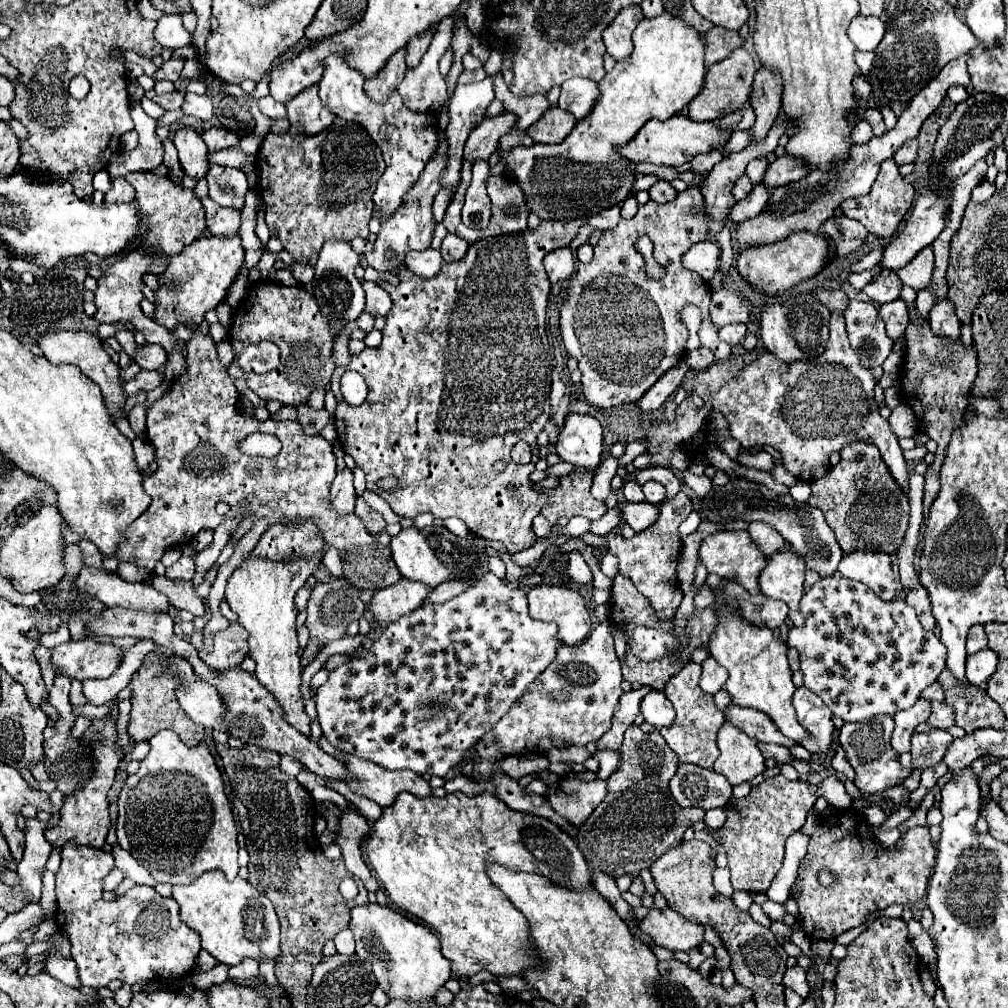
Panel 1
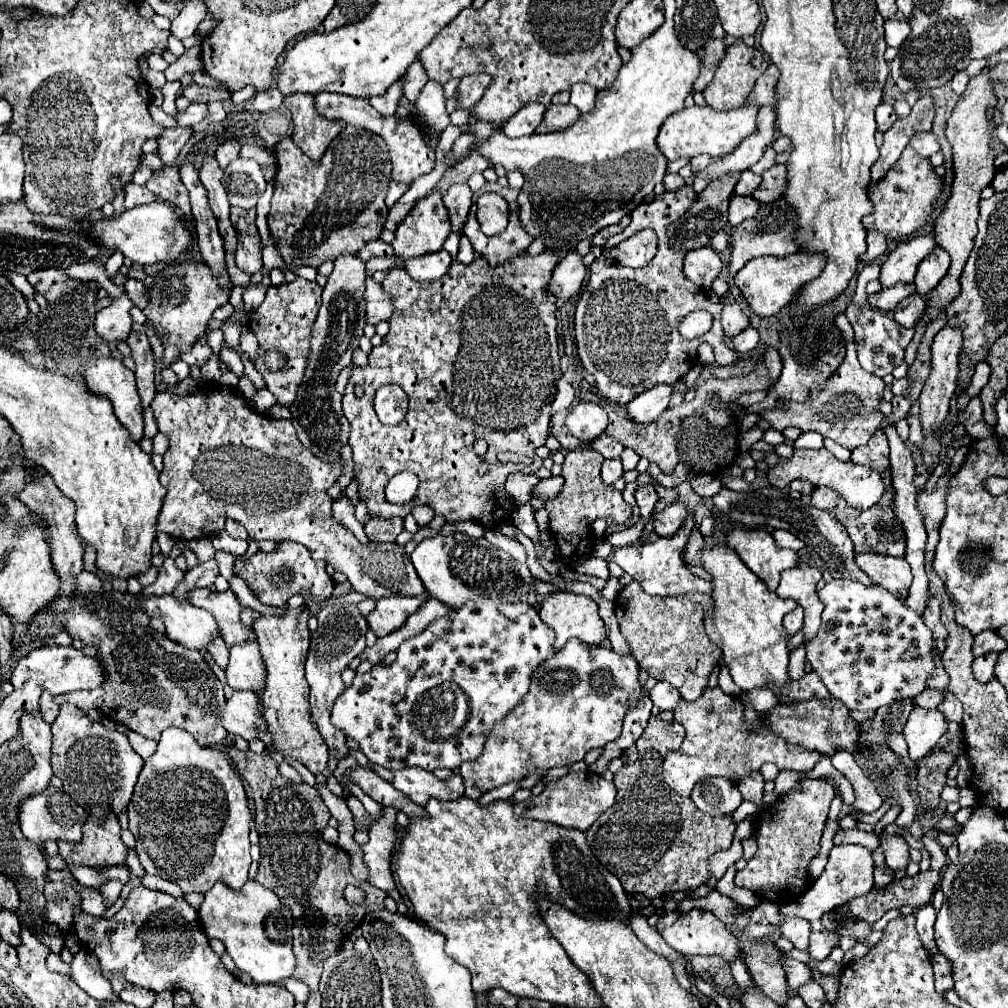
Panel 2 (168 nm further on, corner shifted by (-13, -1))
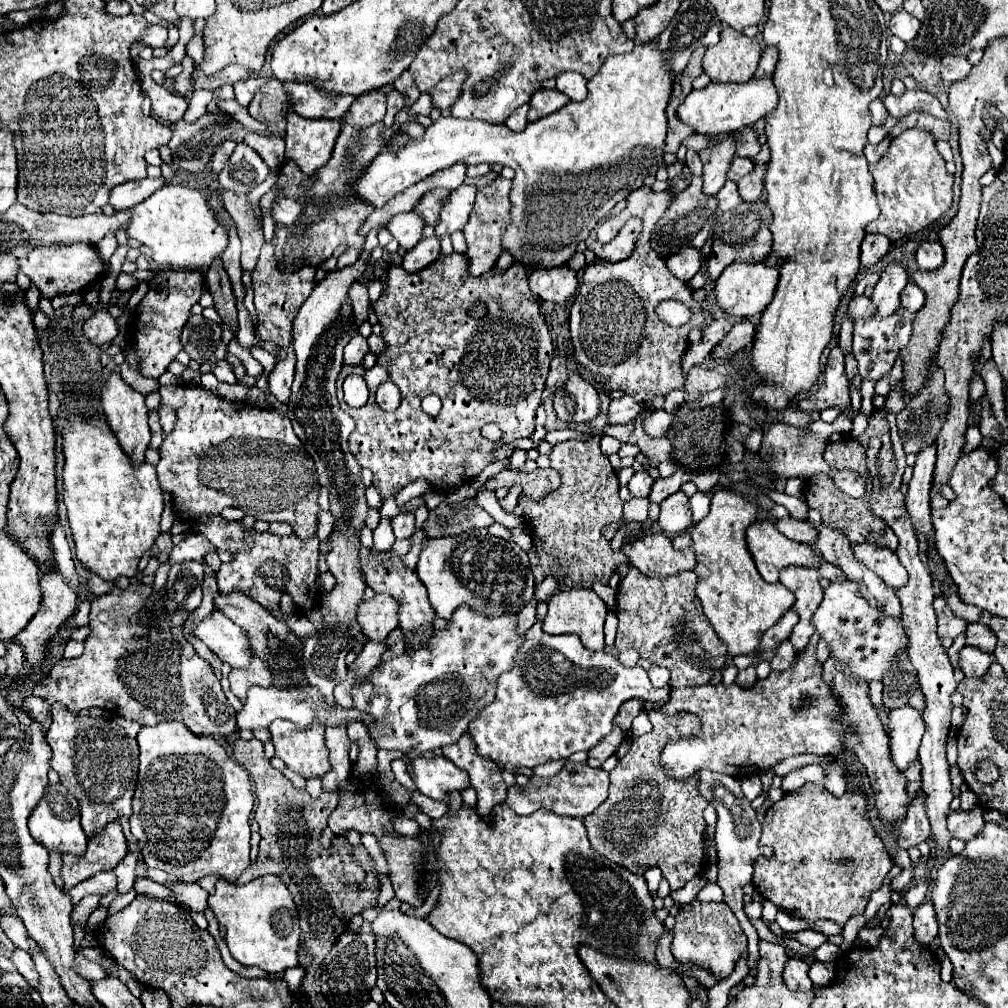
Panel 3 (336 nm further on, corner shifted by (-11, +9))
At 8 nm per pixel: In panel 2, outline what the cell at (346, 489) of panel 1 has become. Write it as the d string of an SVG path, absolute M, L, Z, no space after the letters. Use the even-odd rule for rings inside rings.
M340 496L338 500L334 500L332 510L334 510L334 518L338 522L342 522L342 526L350 528L354 532L354 536L360 538L362 542L368 542L368 536L364 532L364 526L354 518L354 506L352 506L352 502L350 502L348 496Z

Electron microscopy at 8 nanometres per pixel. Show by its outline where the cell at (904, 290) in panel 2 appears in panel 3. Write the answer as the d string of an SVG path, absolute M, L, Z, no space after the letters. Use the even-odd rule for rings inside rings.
M854 296L848 304L848 316L852 320L858 320L858 318L864 318L864 316L872 316L876 312L876 306L872 304L870 298L866 296Z

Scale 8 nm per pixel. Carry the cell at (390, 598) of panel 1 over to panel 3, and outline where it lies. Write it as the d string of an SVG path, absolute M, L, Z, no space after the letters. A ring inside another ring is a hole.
M376 594L358 606L356 620L368 640L384 642L398 626L398 604L388 594Z

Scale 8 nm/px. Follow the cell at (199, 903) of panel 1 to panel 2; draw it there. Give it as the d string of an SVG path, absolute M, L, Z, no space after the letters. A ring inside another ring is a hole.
M216 882L210 892L204 894L204 902L198 910L202 930L208 938L224 942L226 952L234 964L250 974L258 984L278 984L292 976L294 954L292 954L292 914L258 882L246 882L242 890L232 890L224 882Z

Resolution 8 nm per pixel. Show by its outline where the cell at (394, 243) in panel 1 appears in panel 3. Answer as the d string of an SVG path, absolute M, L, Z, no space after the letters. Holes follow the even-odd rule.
M448 188L430 190L430 192L426 192L426 194L422 196L420 206L416 206L414 210L420 212L420 216L424 218L424 222L426 222L428 226L436 226L436 220L440 218L438 214L440 214L440 210L442 210L442 206L444 206L444 202L446 202L448 196L450 196L450 190L448 190Z

